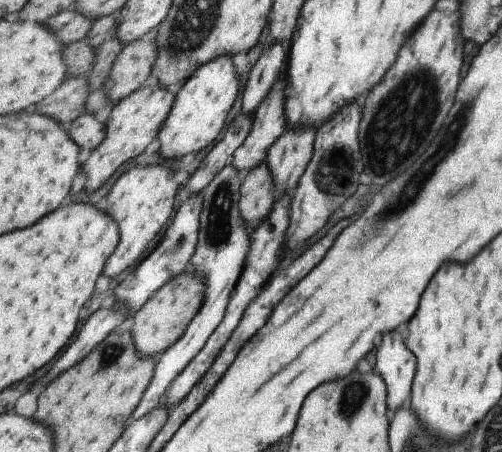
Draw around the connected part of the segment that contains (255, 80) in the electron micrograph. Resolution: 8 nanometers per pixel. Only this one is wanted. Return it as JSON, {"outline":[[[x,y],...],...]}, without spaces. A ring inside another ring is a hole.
{"outline":[[[274,41],[270,45],[269,42],[268,51],[260,53],[248,72],[244,90],[242,90],[240,111],[250,115],[252,118],[256,107],[260,104],[261,98],[272,85],[278,84],[276,82],[276,74],[278,74],[280,66],[282,66],[280,62],[282,62],[280,43]]]}

